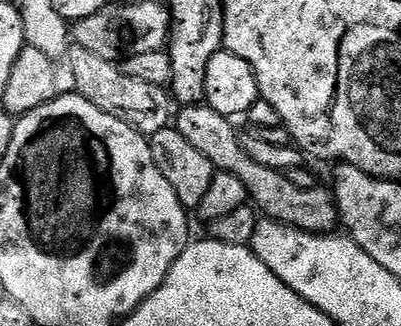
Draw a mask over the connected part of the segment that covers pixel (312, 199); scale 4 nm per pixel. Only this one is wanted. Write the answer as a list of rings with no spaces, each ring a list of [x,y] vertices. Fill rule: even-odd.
[[[206,102],[198,103],[192,107],[179,107],[174,116],[173,125],[200,153],[205,153],[216,171],[233,173],[238,177],[241,185],[245,185],[248,200],[266,218],[274,219],[277,223],[288,223],[298,231],[307,231],[310,235],[325,235],[334,232],[337,227],[337,208],[335,197],[330,190],[322,185],[309,189],[297,189],[293,181],[289,181],[286,174],[275,170],[269,165],[261,165],[253,161],[243,148],[241,135],[235,132],[235,127],[228,116],[217,113],[217,109],[208,107]]]

